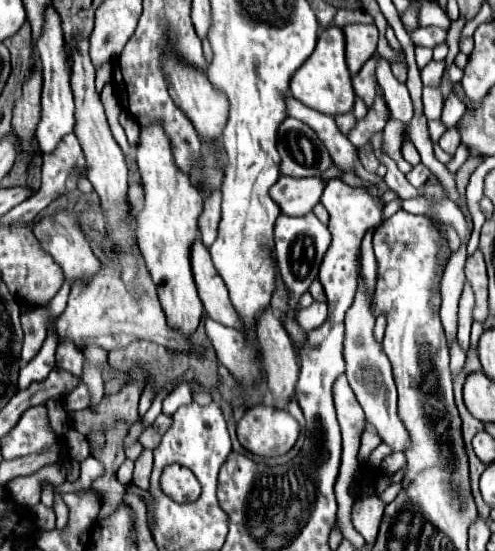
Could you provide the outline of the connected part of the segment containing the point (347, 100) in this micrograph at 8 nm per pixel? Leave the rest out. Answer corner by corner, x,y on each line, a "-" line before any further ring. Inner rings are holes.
329,27
321,33
311,59
307,59
307,63
303,63
295,73
295,79
291,79
291,95
303,105
325,115
335,117
353,111
355,93
351,87
351,73
345,63
345,35
339,27

